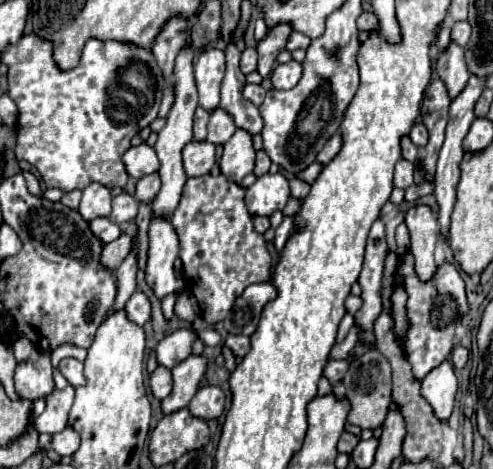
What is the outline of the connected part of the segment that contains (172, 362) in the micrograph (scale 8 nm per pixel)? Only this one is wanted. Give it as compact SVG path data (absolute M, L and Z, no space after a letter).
M178 329L178 331L166 335L156 347L158 365L174 369L178 363L182 363L192 353L194 339L196 339L196 333L188 331L188 329Z

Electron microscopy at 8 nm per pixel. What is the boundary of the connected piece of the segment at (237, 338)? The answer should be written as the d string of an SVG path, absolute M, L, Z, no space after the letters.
M228 335L224 343L234 351L234 355L240 355L240 357L244 357L250 351L250 337L246 335Z

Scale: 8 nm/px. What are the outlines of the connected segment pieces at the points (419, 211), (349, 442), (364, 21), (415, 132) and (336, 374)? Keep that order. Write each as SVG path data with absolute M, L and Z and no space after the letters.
M414 205L406 213L408 231L410 231L410 249L416 257L416 273L422 281L432 277L436 271L434 247L438 241L438 219L428 205Z
M344 431L342 437L340 437L340 443L338 443L338 451L340 453L350 453L358 445L358 441L360 441L358 435L352 435L352 433Z
M364 11L364 13L358 17L358 29L360 29L360 31L372 31L372 29L376 29L376 23L378 23L378 19L376 19L376 15L370 13L370 11Z
M416 123L416 125L412 127L412 131L408 133L408 137L412 139L412 143L414 143L416 147L424 147L424 145L428 143L428 131L426 131L424 123Z
M328 359L326 367L324 367L324 375L328 377L328 381L334 385L336 381L340 381L344 377L348 369L348 363L346 361L340 361L340 359Z

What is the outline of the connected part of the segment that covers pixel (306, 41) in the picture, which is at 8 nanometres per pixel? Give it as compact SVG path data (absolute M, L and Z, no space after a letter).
M298 31L292 33L292 37L288 39L288 45L286 45L288 51L294 51L294 49L308 49L308 47L310 47L310 37L306 37L306 35L298 33Z

